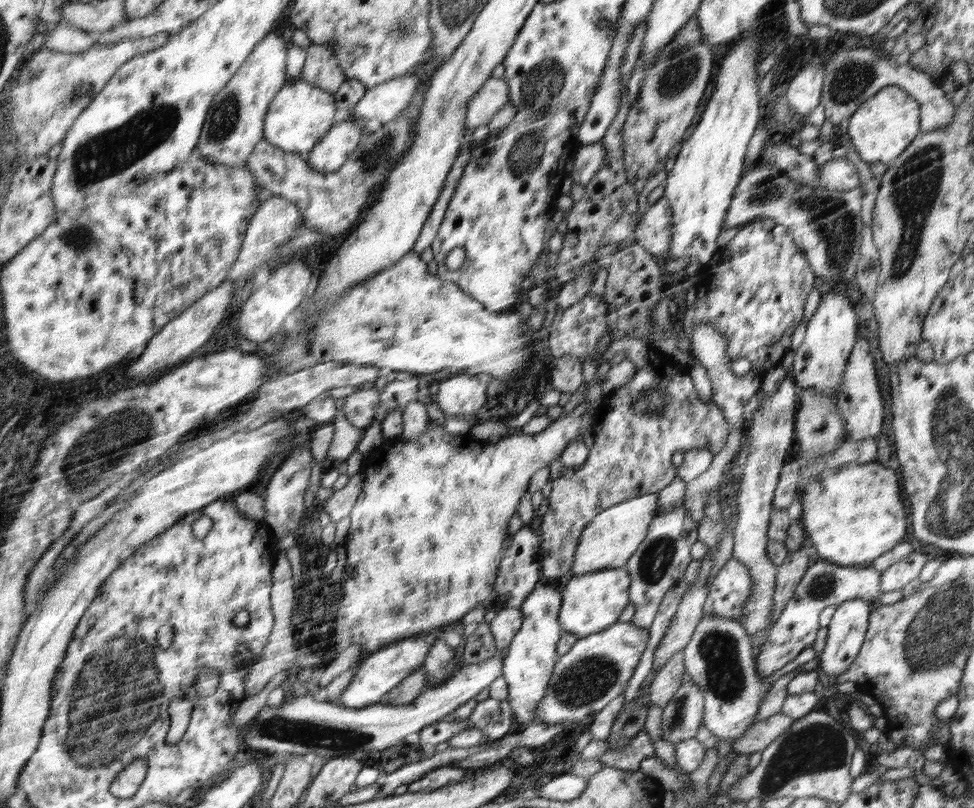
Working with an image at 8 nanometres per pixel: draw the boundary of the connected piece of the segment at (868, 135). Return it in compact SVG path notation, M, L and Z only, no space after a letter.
M890 85L860 104L858 110L846 120L844 131L849 135L851 144L864 162L870 161L872 164L880 162L890 165L918 136L920 110L920 104L903 88Z

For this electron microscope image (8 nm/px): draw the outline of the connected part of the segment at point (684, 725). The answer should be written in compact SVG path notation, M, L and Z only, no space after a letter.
M694 681L677 688L670 702L662 709L660 736L676 745L683 740L695 738L703 724L704 693Z

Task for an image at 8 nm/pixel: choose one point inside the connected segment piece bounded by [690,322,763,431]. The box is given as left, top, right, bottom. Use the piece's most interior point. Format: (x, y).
(730, 393)

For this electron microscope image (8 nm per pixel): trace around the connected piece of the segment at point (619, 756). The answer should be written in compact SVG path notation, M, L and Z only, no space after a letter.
M642 727L640 732L628 743L616 750L606 750L600 754L598 760L603 764L616 767L622 771L638 771L640 763L645 757L655 757L656 750L646 728Z

